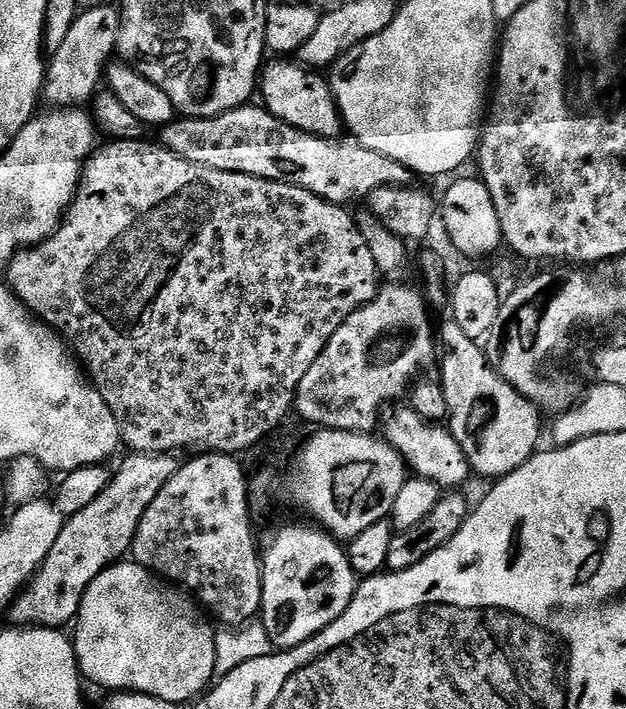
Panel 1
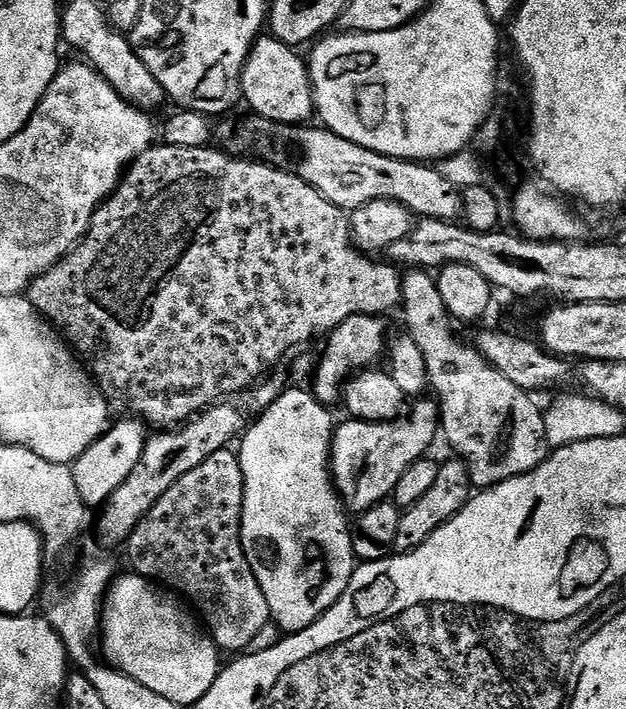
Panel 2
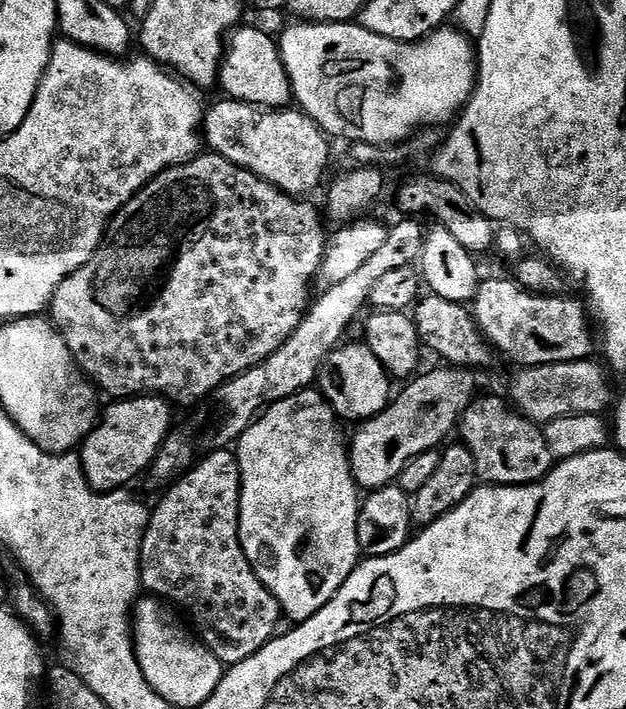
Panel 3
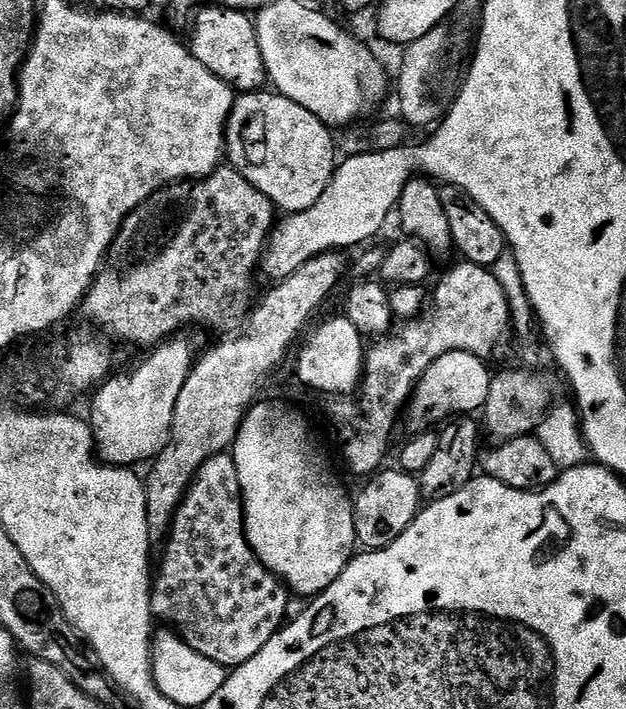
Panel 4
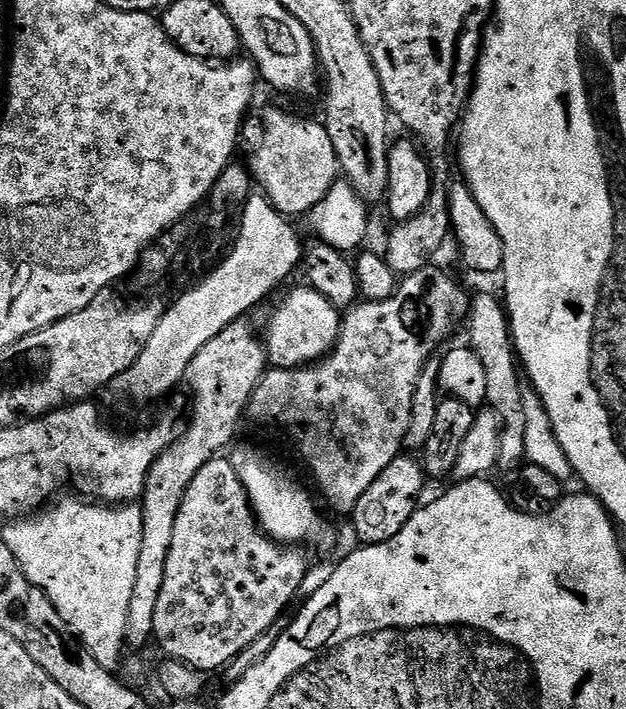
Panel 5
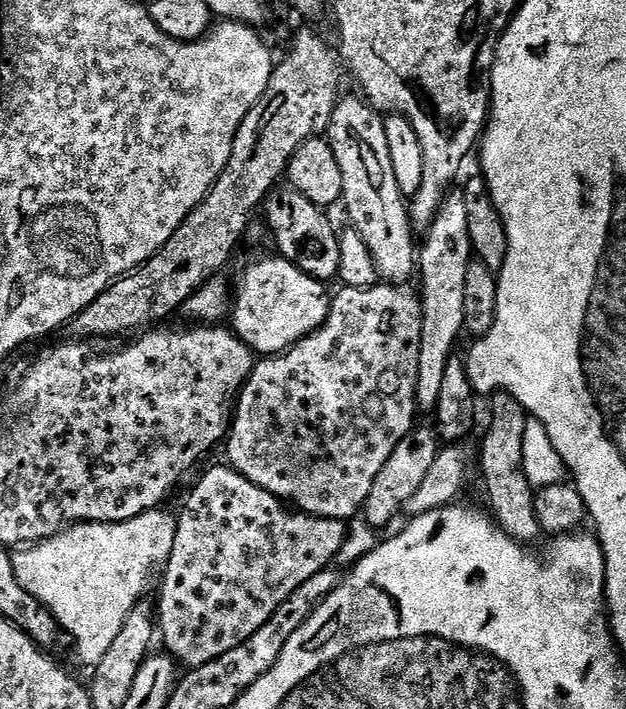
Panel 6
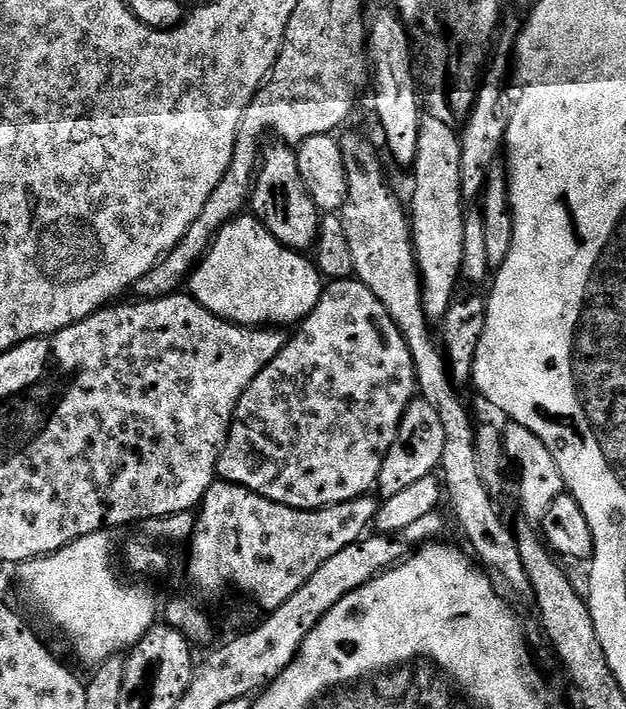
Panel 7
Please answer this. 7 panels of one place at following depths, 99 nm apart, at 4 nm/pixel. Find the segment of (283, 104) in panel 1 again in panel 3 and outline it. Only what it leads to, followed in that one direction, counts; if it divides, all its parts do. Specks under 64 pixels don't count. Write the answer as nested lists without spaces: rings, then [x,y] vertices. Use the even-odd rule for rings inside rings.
[[[240,26],[231,33],[220,62],[219,87],[225,97],[257,104],[260,108],[287,109],[293,103],[292,83],[280,57],[280,45],[260,28]]]

